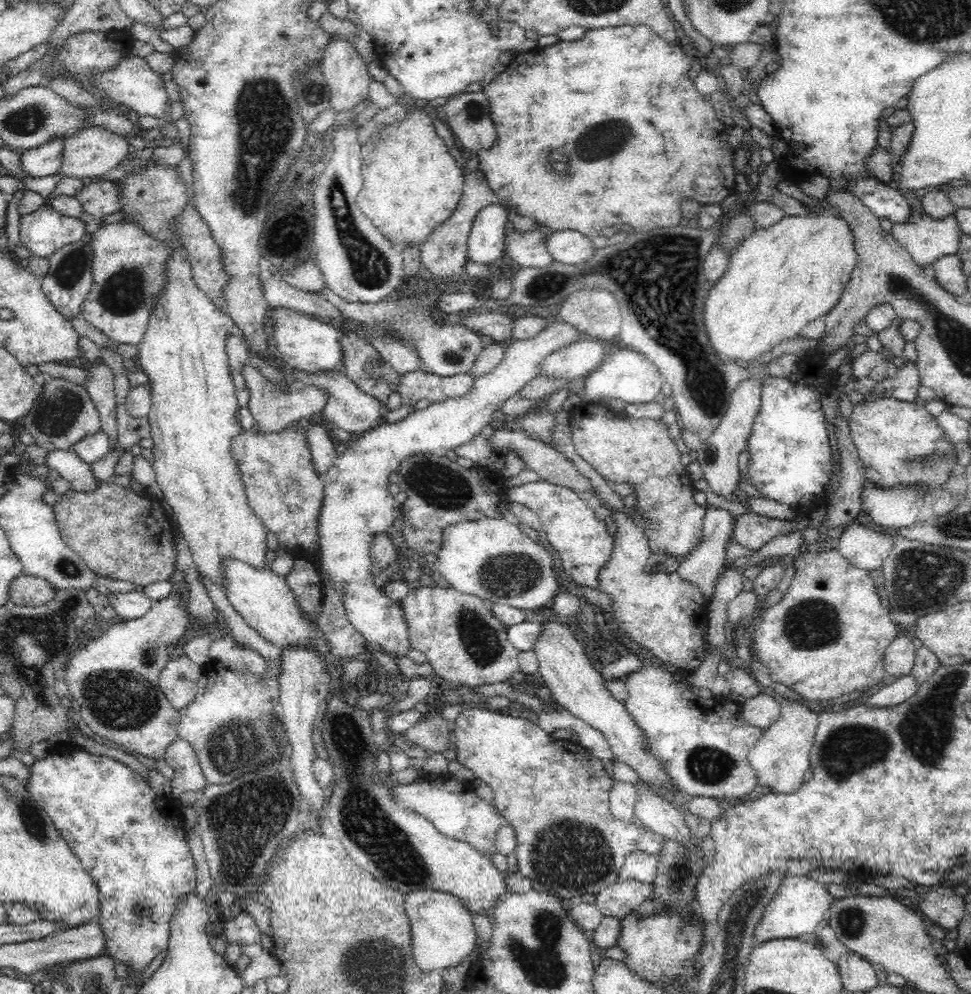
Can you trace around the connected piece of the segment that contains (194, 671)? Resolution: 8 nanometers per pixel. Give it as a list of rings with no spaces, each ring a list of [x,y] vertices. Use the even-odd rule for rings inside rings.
[[[182,653],[179,657],[170,658],[159,672],[159,687],[177,711],[194,701],[201,668]]]

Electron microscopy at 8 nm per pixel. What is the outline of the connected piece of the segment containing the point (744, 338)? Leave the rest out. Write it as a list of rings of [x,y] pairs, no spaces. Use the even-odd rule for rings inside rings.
[[[830,212],[810,216],[785,215],[776,224],[754,231],[730,253],[722,278],[713,284],[705,298],[703,320],[713,348],[725,360],[757,362],[771,353],[781,340],[798,335],[812,320],[827,314],[839,301],[857,262],[856,237],[848,221]]]

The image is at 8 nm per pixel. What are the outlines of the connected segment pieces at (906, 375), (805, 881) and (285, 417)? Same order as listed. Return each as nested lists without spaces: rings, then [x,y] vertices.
[[[907,361],[897,368],[895,376],[877,382],[866,398],[877,395],[894,397],[894,400],[911,403],[918,398],[918,386],[920,386],[920,377],[916,363]]]
[[[806,875],[786,877],[775,890],[771,899],[763,906],[759,920],[755,922],[754,942],[756,944],[774,939],[795,939],[814,936],[819,922],[825,920],[834,901],[826,885],[818,883]]]
[[[247,363],[243,368],[242,374],[250,394],[249,409],[257,417],[257,420],[260,421],[260,428],[264,431],[279,431],[294,421],[308,423],[323,411],[325,392],[319,386],[307,383],[302,384],[295,392],[284,395],[274,390],[270,384],[264,383],[262,374],[252,365]]]

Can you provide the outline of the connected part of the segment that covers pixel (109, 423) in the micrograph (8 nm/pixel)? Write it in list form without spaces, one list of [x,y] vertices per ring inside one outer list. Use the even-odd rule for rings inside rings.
[[[103,360],[98,366],[84,368],[88,374],[88,381],[84,387],[89,392],[98,413],[100,413],[101,429],[110,439],[110,451],[118,449],[118,420],[116,419],[116,401],[114,399],[114,374]]]

